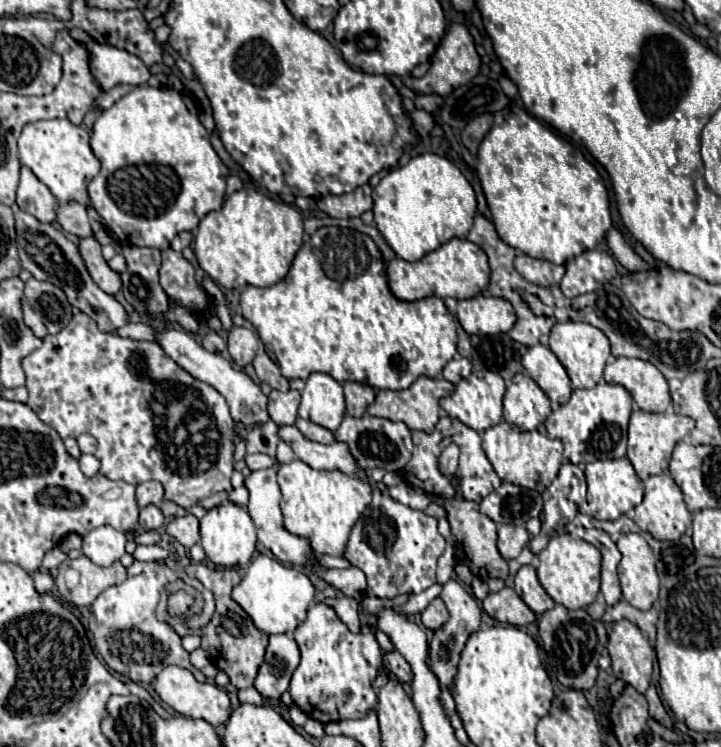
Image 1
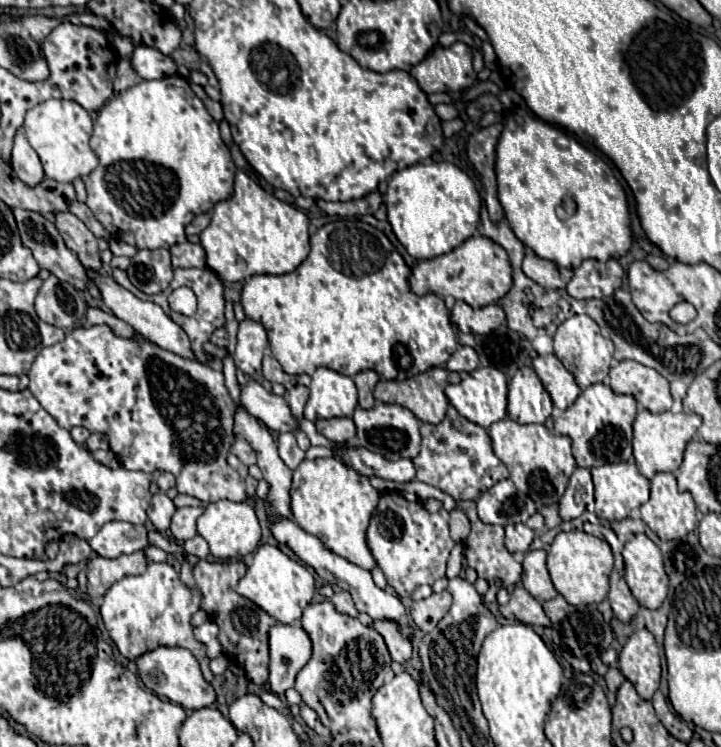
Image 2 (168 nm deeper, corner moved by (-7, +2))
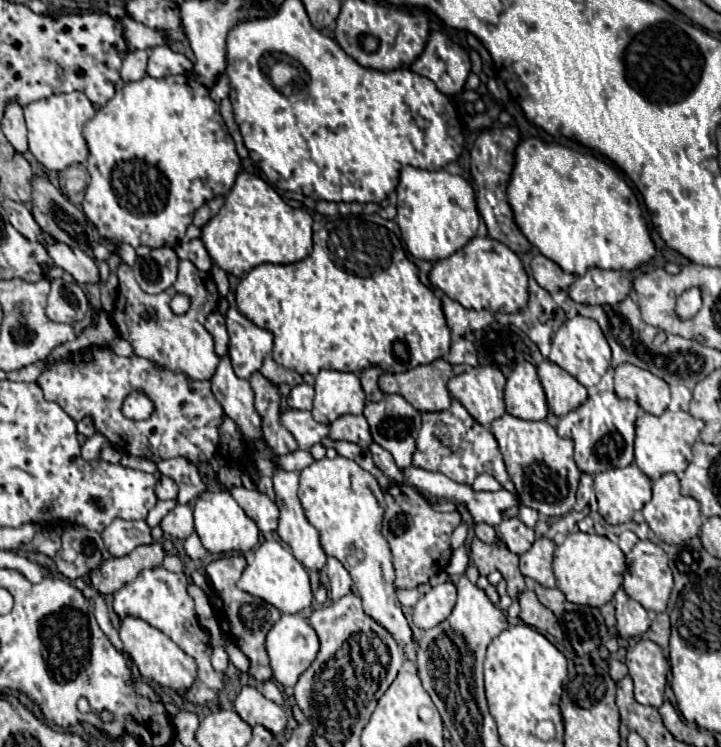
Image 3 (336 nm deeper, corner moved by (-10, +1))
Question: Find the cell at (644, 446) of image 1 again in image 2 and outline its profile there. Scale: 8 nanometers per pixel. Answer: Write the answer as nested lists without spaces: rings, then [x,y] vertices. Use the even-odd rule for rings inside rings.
[[[672,405],[665,413],[649,413],[647,409],[639,407],[637,419],[633,425],[635,437],[633,437],[633,455],[637,461],[639,471],[651,479],[659,471],[675,471],[683,461],[685,445],[693,439],[701,425],[701,417],[687,415],[687,413],[673,413]]]

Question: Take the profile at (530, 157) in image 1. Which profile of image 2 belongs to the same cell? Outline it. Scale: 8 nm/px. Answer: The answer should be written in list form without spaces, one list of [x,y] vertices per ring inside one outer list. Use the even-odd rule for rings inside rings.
[[[513,111],[505,119],[505,129],[499,137],[495,157],[499,201],[503,205],[509,227],[517,239],[533,249],[541,259],[549,259],[561,267],[577,269],[585,259],[607,261],[629,251],[631,227],[625,191],[615,179],[611,167],[599,155],[585,149],[575,137],[555,125],[545,123],[543,119],[537,119],[531,111]],[[565,197],[577,205],[575,213],[567,219],[557,215],[557,207]]]

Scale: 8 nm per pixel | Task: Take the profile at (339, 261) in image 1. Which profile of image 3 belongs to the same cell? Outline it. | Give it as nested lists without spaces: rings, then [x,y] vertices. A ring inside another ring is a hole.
[[[346,216],[346,218],[338,218],[334,222],[330,222],[328,226],[324,226],[320,232],[314,234],[314,250],[310,256],[306,256],[300,262],[294,264],[260,264],[254,266],[236,286],[236,304],[238,310],[256,326],[266,328],[274,334],[274,350],[272,350],[272,358],[282,364],[284,368],[296,370],[298,374],[318,374],[320,370],[342,370],[342,372],[354,372],[358,374],[362,368],[368,368],[368,364],[372,366],[380,366],[386,372],[406,372],[418,364],[430,364],[436,358],[442,358],[448,354],[450,350],[450,330],[446,326],[446,318],[442,314],[442,302],[440,298],[434,296],[434,292],[424,286],[418,280],[418,268],[414,262],[408,260],[404,248],[400,246],[400,242],[396,244],[390,236],[390,230],[386,230],[384,226],[378,226],[374,222],[368,222],[360,216]]]

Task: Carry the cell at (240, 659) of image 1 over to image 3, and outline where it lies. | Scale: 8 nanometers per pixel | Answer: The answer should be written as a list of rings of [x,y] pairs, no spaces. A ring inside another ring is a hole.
[[[236,554],[236,556],[228,556],[228,558],[210,562],[206,568],[206,574],[214,588],[212,604],[214,604],[214,614],[216,614],[216,620],[220,622],[222,632],[248,656],[248,660],[250,660],[248,674],[260,682],[266,682],[266,680],[272,680],[272,668],[268,662],[264,640],[266,640],[268,630],[280,620],[282,614],[272,604],[268,604],[262,598],[256,598],[236,586],[236,580],[242,576],[244,568],[246,568],[244,556]]]

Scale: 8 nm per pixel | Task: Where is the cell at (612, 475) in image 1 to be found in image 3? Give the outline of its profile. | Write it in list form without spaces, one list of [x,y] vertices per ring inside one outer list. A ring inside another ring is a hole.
[[[636,466],[612,468],[594,476],[598,512],[608,524],[624,524],[632,520],[636,510],[650,498],[652,480]]]

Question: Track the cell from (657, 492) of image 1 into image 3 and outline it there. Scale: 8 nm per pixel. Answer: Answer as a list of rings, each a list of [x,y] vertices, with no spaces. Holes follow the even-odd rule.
[[[664,474],[652,484],[652,500],[648,504],[648,514],[644,514],[648,526],[652,532],[666,544],[680,544],[684,540],[690,540],[698,534],[702,526],[702,508],[700,504],[690,498],[680,494],[680,482],[676,474]],[[656,512],[660,518],[656,518]]]

